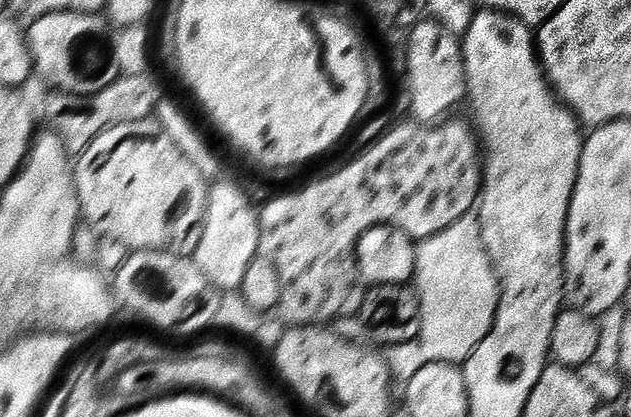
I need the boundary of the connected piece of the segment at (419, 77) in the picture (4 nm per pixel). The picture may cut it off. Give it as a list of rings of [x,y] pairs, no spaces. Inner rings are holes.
[[[424,20],[410,27],[411,39],[407,42],[407,78],[411,81],[411,110],[414,121],[424,124],[438,124],[448,117],[467,98],[467,77],[463,63],[463,47],[454,34],[445,32],[441,24]]]

